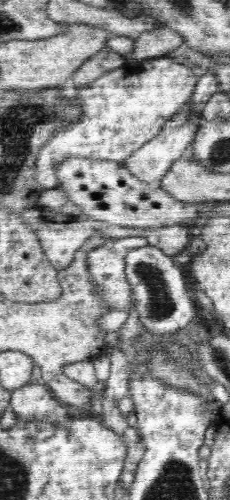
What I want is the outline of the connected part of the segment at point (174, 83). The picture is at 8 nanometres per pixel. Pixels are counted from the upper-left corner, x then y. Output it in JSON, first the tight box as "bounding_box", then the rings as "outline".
{"bounding_box":[38,56,198,187],"outline":[[[162,56],[126,62],[120,70],[106,72],[93,84],[78,88],[76,96],[82,96],[86,116],[82,116],[82,122],[67,127],[62,136],[54,135],[54,144],[46,144],[46,152],[38,156],[38,180],[42,180],[42,187],[56,187],[54,172],[67,159],[88,158],[124,164],[132,153],[156,138],[176,112],[189,107],[196,84],[198,78],[192,69]]]}

